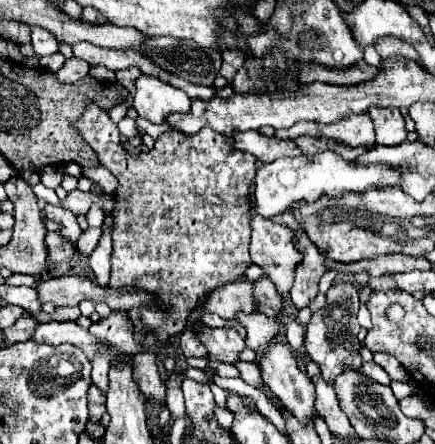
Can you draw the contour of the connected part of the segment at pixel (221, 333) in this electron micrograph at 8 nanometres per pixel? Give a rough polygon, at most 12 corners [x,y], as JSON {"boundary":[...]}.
{"boundary":[[231,327],[198,333],[209,359],[235,363],[245,341]]}

